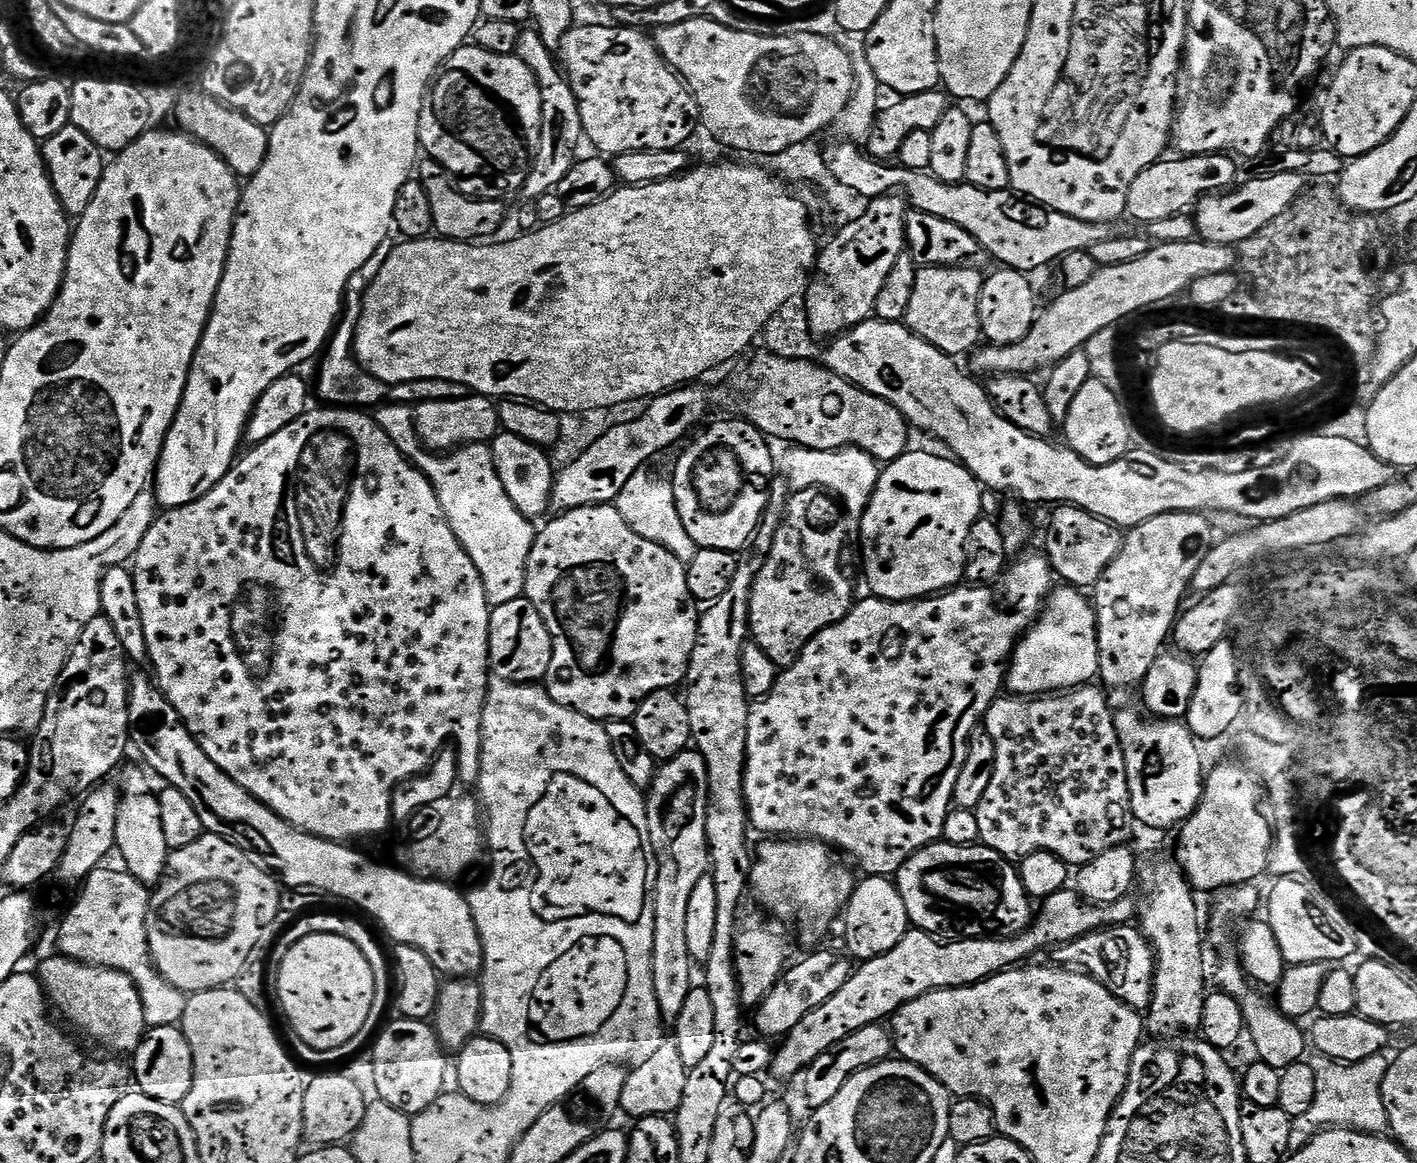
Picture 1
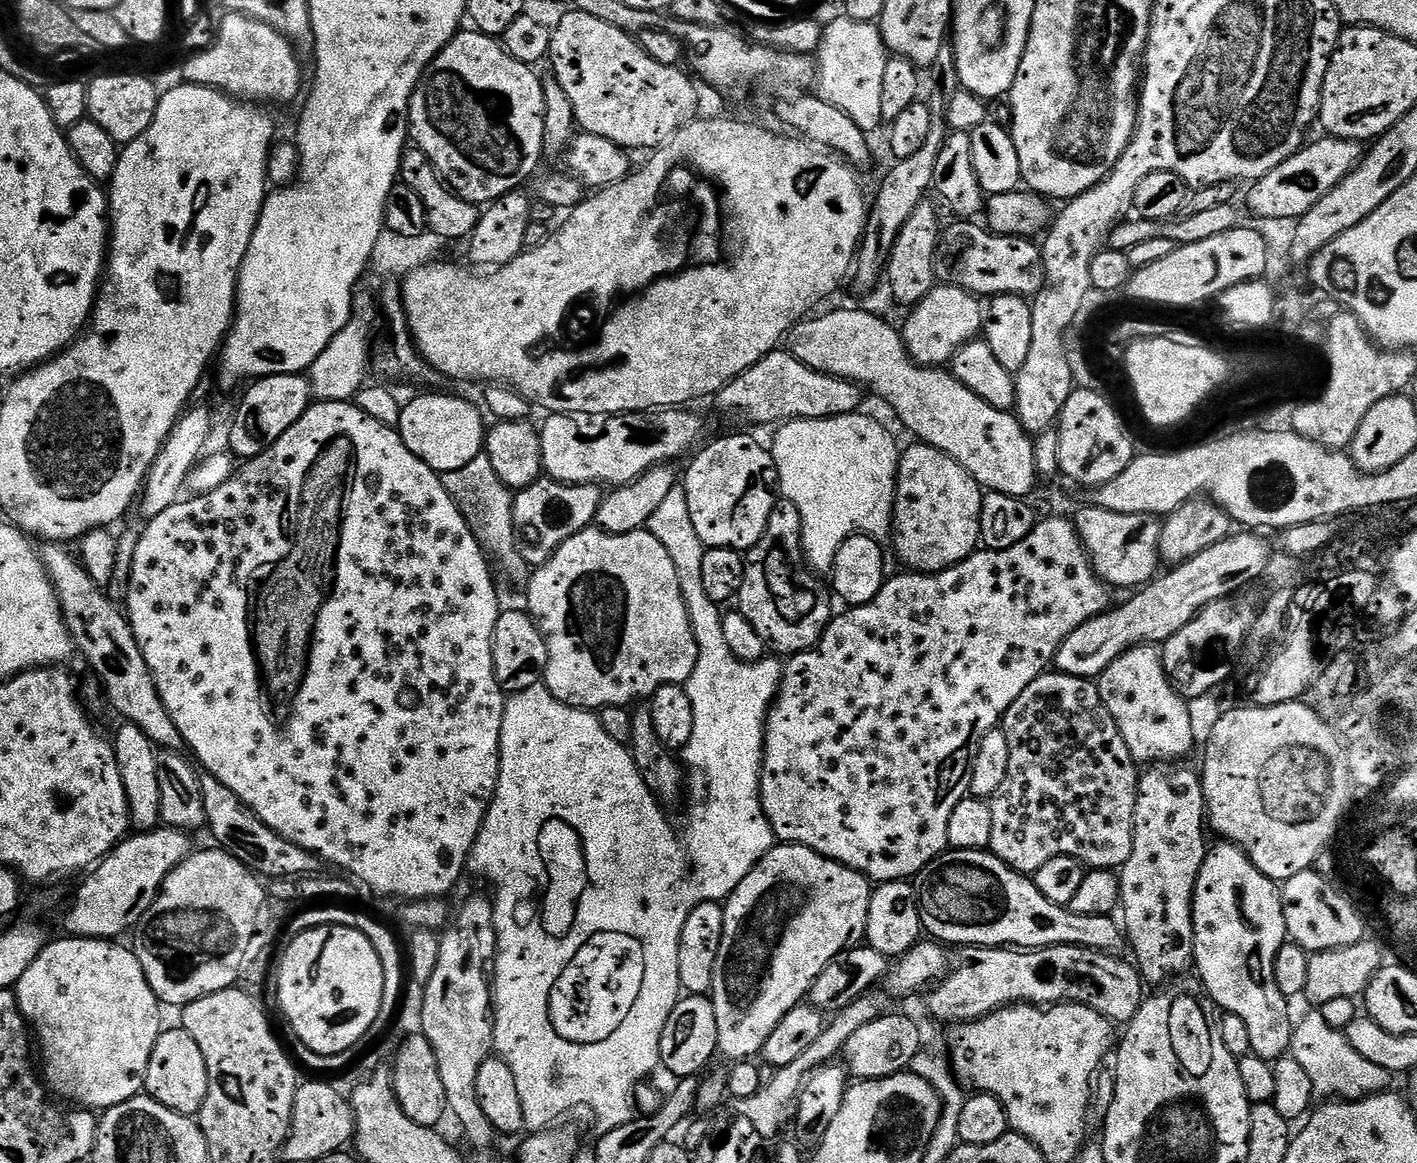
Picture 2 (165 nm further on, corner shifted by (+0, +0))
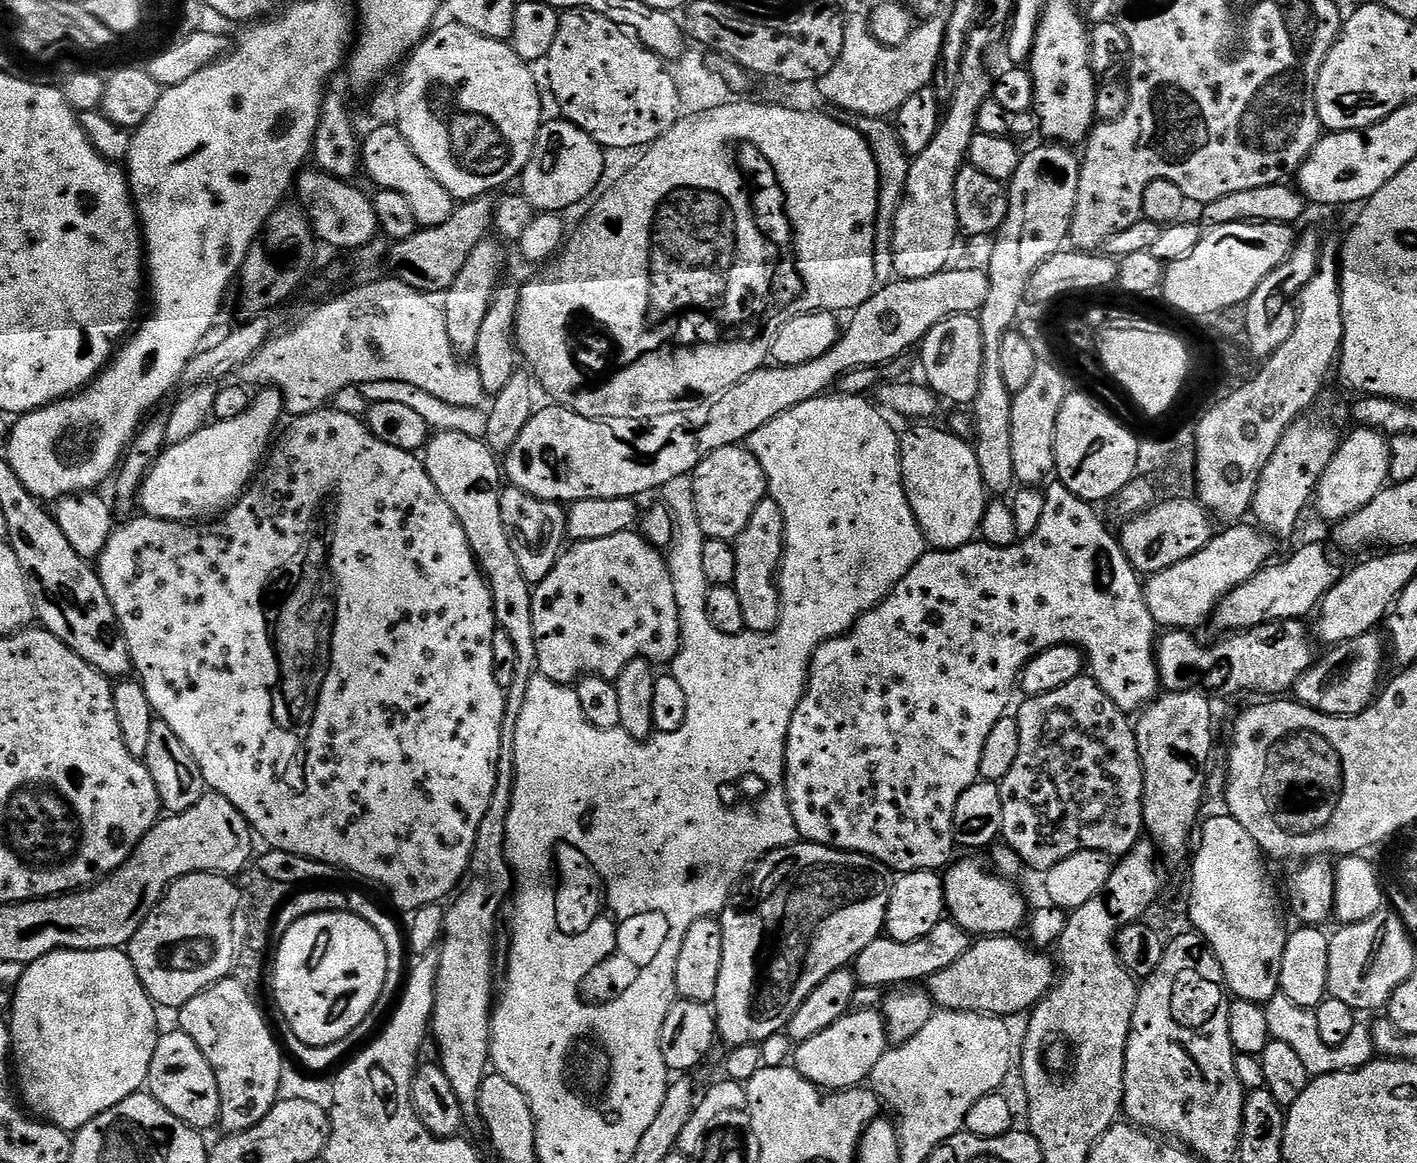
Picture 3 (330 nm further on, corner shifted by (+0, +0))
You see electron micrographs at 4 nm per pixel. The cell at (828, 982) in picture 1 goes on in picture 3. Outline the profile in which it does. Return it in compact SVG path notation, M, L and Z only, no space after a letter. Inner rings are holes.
M945 918L926 934L926 938L918 938L914 942L894 942L887 938L881 938L870 942L866 950L862 950L854 961L857 985L865 988L891 989L893 986L912 986L915 980L927 981L928 977L946 970L974 942L970 933L954 923L950 918ZM891 984L896 984L892 985ZM889 987L889 988L888 988ZM888 988L888 989L887 989Z

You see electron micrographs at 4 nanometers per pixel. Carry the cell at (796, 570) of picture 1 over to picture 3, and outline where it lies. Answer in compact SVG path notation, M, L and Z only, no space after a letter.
M765 498L754 506L746 530L734 541L738 570L734 585L738 594L738 603L742 605L742 614L746 617L745 629L750 632L772 632L780 622L780 590L778 587L778 569L784 556L784 519L782 506L770 498Z

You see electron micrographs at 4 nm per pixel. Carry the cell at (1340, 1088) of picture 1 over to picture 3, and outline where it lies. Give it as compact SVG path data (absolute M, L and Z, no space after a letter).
M1277 994L1271 1001L1263 1005L1266 1022L1270 1022L1270 1034L1273 1040L1286 1042L1298 1053L1298 1058L1306 1066L1309 1077L1325 1076L1335 1072L1357 1072L1362 1066L1372 1063L1374 1049L1372 1046L1372 1030L1367 1023L1358 1022L1354 1030L1350 1030L1350 1038L1338 1046L1326 1046L1318 1031L1318 1018L1310 1008L1297 1006L1283 994Z

